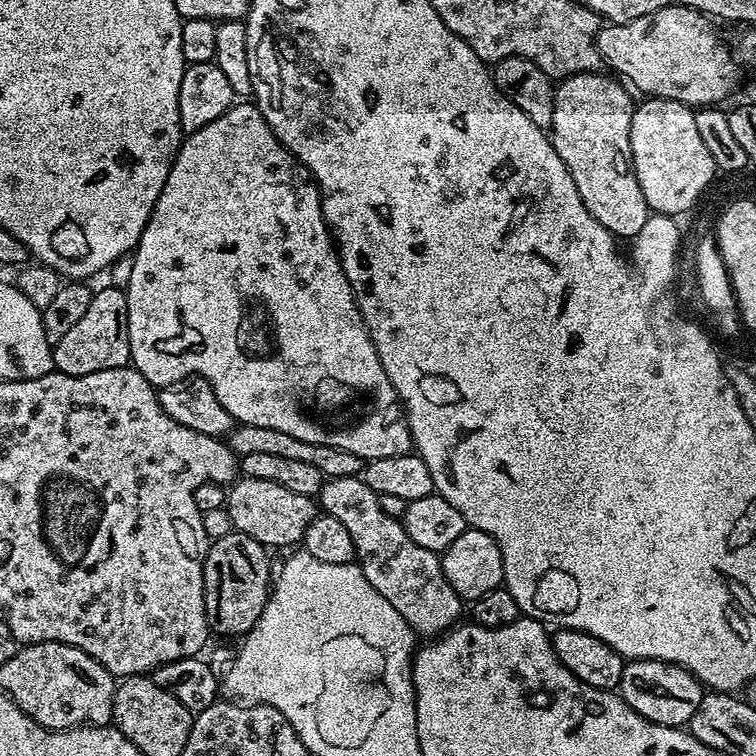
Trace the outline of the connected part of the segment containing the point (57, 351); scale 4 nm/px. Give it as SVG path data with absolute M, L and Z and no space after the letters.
M123 287L96 288L86 314L54 345L52 363L55 371L71 376L98 374L98 370L123 368L131 361L128 337L128 294Z

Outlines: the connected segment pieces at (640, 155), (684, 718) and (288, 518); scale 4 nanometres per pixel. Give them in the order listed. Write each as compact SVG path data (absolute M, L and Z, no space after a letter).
M661 96L644 98L635 105L630 122L630 150L632 169L642 186L649 209L653 213L679 217L679 212L688 212L700 195L708 191L718 169L710 150L706 150L698 135L696 112L677 100Z
M628 660L622 670L618 694L639 716L651 724L679 728L691 721L698 702L702 702L705 687L682 666L661 660Z
M249 476L237 479L227 489L226 507L233 529L254 538L254 542L269 550L299 545L318 515L318 504L313 497L294 494L294 490L286 490L286 486L278 486L278 482L262 482L262 478Z

